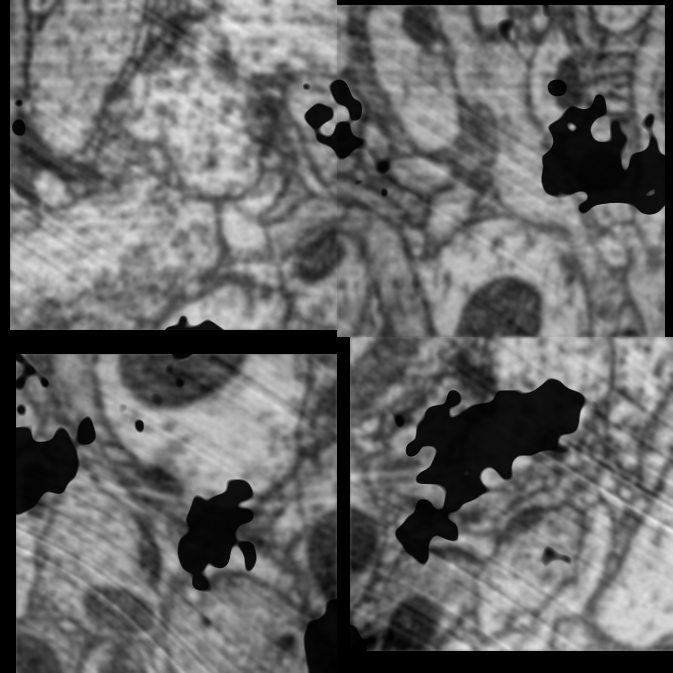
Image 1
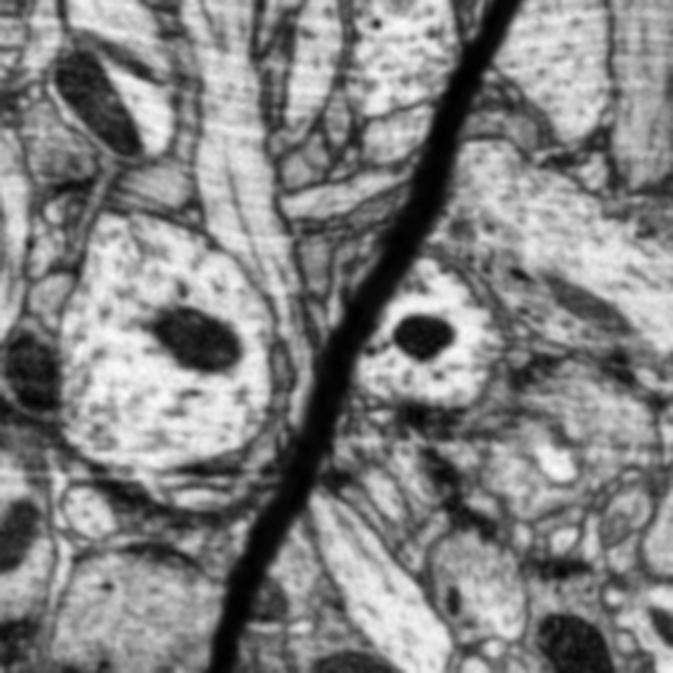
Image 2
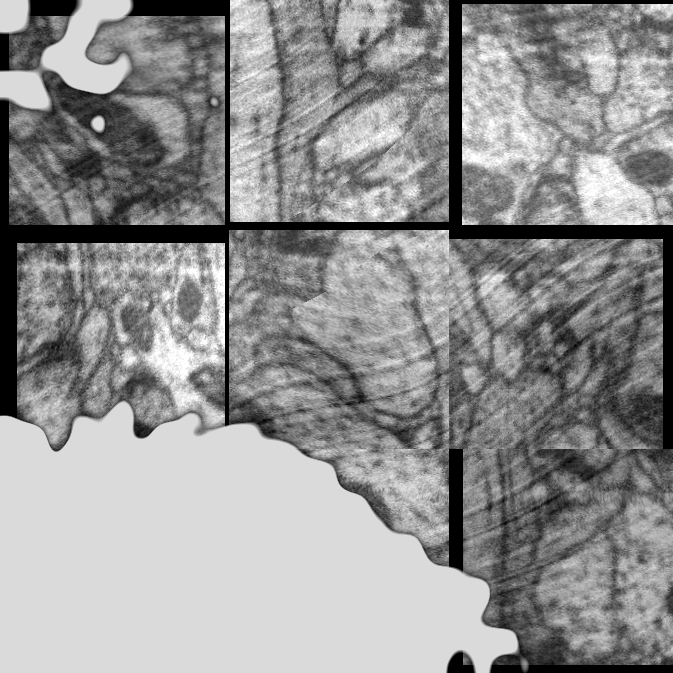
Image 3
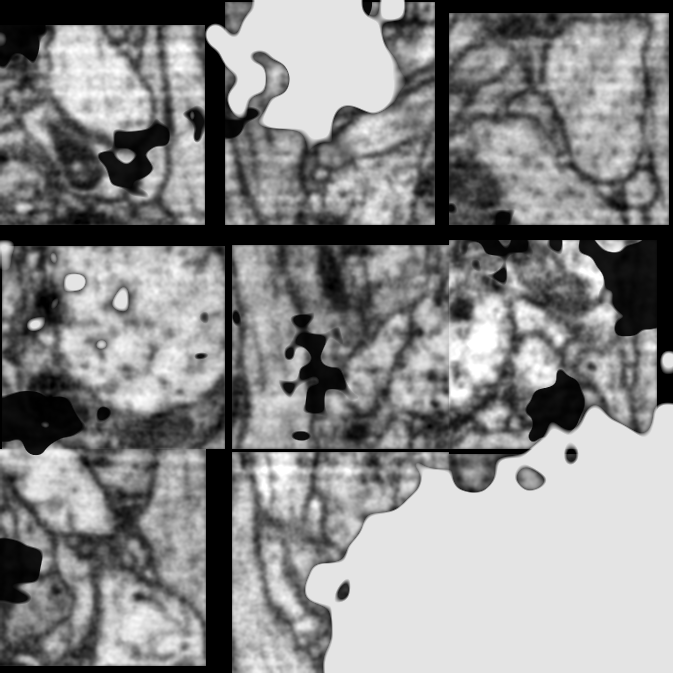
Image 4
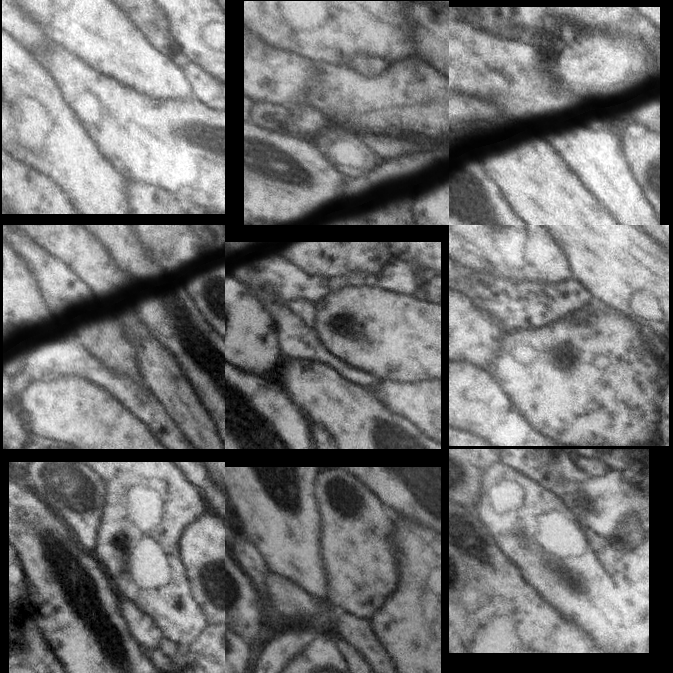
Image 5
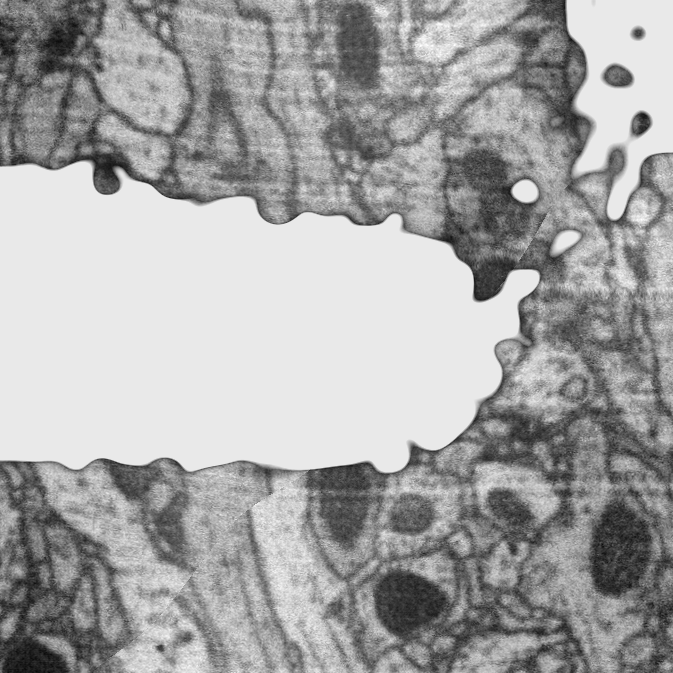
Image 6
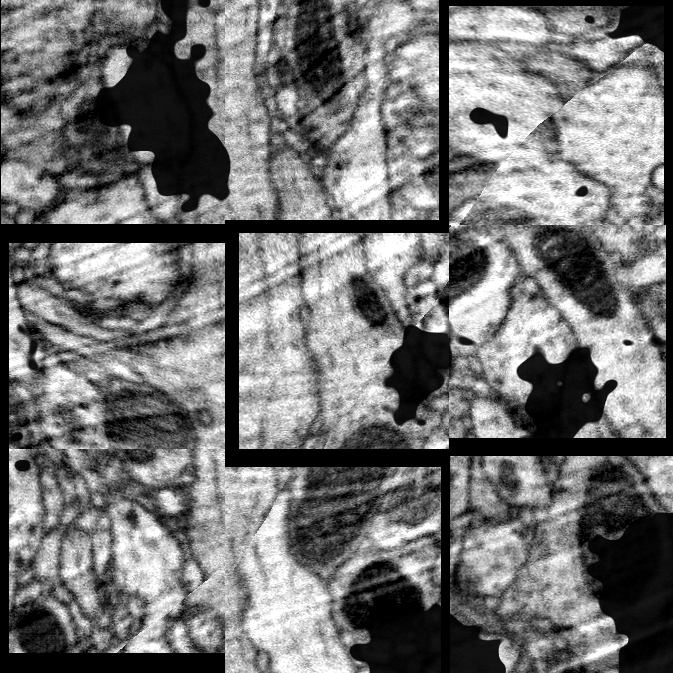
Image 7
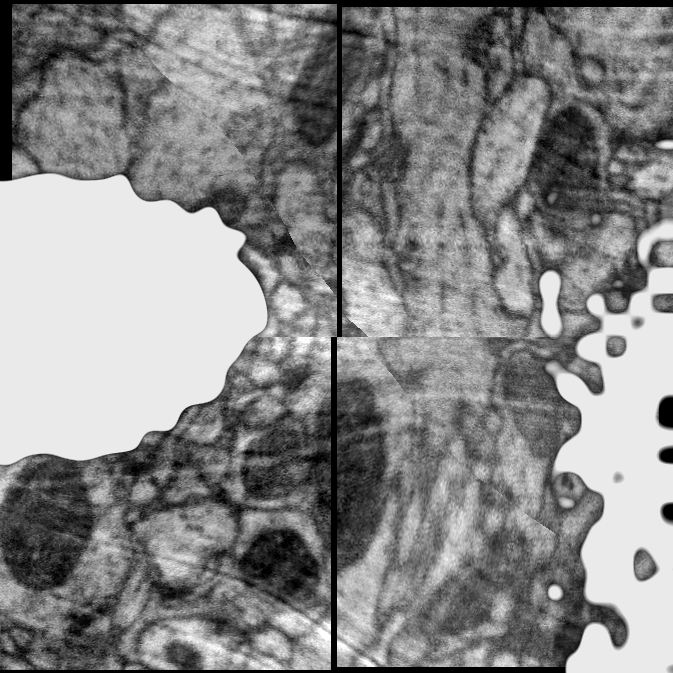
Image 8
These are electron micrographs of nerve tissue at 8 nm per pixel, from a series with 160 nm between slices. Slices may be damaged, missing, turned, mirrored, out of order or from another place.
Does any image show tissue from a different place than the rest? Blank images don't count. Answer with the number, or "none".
5

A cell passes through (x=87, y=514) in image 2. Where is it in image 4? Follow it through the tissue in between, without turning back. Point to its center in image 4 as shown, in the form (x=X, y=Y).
(x=74, y=569)

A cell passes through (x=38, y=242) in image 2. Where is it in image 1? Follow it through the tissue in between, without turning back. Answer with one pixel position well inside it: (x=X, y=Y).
(x=613, y=252)

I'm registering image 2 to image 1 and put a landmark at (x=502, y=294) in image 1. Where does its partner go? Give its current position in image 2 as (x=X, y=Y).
(x=187, y=313)

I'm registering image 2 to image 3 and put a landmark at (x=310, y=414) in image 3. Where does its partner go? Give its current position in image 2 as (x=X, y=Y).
(x=489, y=160)

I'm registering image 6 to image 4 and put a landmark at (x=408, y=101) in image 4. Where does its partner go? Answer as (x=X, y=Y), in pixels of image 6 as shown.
(x=433, y=97)

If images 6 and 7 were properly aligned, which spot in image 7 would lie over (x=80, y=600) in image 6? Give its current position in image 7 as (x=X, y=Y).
(x=87, y=574)

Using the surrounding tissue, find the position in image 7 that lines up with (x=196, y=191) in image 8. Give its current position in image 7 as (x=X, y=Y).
(x=496, y=157)

